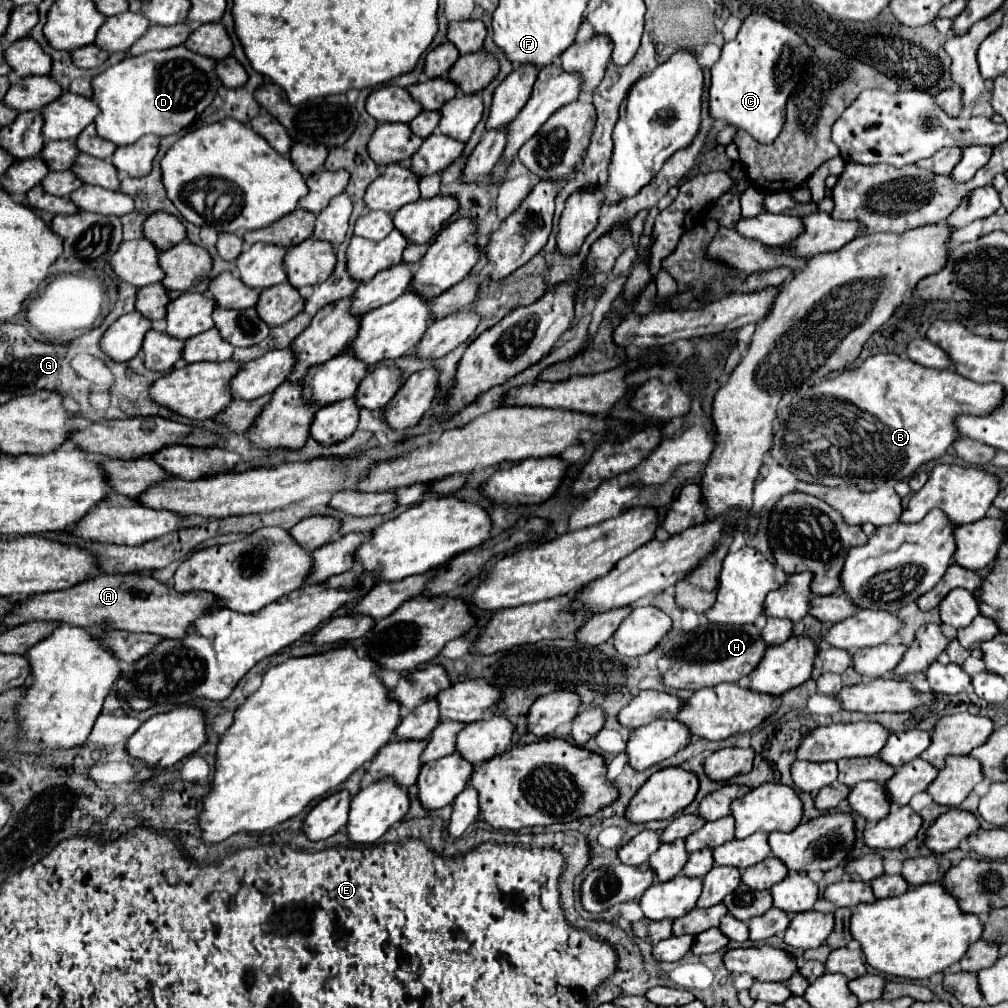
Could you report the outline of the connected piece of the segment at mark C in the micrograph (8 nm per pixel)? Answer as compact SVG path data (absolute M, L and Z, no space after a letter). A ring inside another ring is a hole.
M749 15L737 37L723 45L719 61L711 67L709 115L747 131L759 143L773 143L783 127L787 97L795 89L809 55L811 47L787 25L767 19L767 15Z

